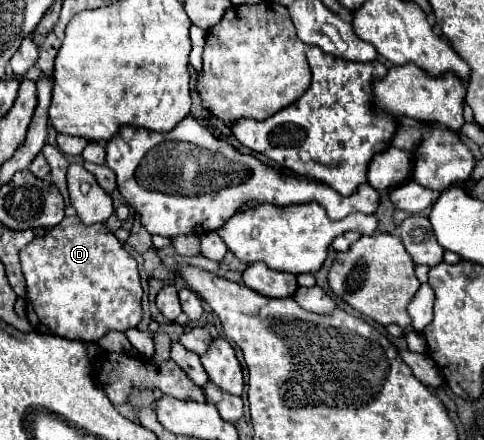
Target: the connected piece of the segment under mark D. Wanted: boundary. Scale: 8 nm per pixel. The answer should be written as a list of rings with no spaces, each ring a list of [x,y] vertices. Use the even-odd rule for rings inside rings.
[[[66,216],[60,224],[48,228],[44,236],[36,236],[20,252],[20,264],[26,278],[26,314],[34,332],[80,342],[98,342],[108,330],[126,332],[136,328],[142,320],[138,264],[106,224],[86,226],[78,216]]]

